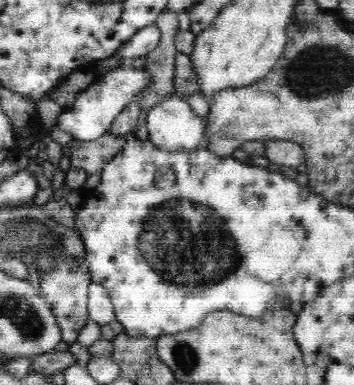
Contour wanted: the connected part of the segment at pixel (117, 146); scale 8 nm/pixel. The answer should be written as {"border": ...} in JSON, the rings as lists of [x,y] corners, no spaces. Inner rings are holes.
{"border":[[[110,131],[92,141],[73,139],[70,144],[71,168],[82,169],[87,176],[100,174],[105,163],[114,158],[127,142],[127,137]]]}

